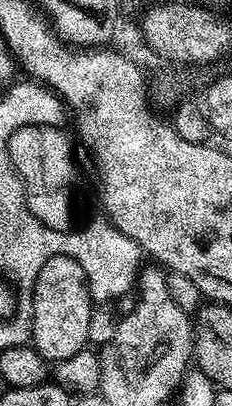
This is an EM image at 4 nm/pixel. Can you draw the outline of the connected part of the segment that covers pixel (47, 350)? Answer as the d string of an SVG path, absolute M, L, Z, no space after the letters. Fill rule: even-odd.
M67 254L49 258L36 276L30 333L34 349L40 352L47 363L66 360L87 349L88 316L91 309L90 284L86 280L84 268Z

